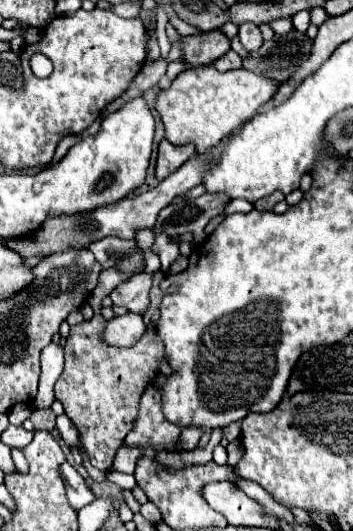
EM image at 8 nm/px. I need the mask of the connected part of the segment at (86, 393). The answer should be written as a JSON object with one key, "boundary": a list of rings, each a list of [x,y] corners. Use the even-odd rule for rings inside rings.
{"boundary":[[[106,269],[100,273],[96,291],[92,291],[88,297],[94,317],[70,327],[70,335],[64,345],[64,371],[56,381],[56,399],[64,405],[64,413],[78,427],[82,451],[88,455],[90,463],[102,471],[112,467],[114,455],[136,419],[140,395],[156,375],[160,359],[164,359],[164,345],[152,327],[146,329],[142,339],[132,347],[110,347],[100,339],[102,327],[106,323],[100,315],[102,299],[126,279],[128,277],[124,277],[118,269]]]}

